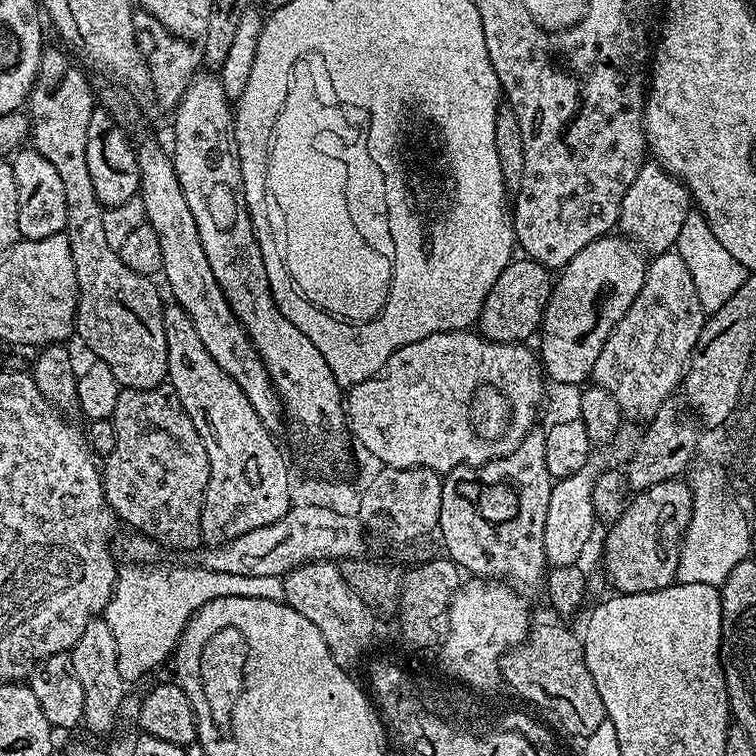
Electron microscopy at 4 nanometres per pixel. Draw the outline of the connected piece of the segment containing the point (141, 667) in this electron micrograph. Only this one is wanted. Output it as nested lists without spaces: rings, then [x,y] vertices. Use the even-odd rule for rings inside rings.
[[[125,563],[119,569],[116,585],[106,609],[106,619],[110,626],[110,634],[114,634],[114,650],[118,650],[118,674],[126,682],[140,680],[147,672],[152,672],[164,659],[171,657],[176,651],[188,619],[206,602],[214,602],[216,598],[270,598],[284,599],[284,581],[279,576],[266,578],[250,578],[246,574],[222,574],[211,572],[199,566],[193,568],[160,568],[145,567],[143,563]]]

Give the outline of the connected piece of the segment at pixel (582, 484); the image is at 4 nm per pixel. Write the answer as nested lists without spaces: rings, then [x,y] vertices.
[[[588,463],[569,476],[563,476],[551,485],[546,507],[542,512],[542,533],[544,545],[542,551],[545,561],[551,567],[570,566],[577,563],[584,552],[584,547],[592,540],[592,527],[597,527],[596,511],[592,505],[592,495],[596,485],[598,468],[595,463]]]

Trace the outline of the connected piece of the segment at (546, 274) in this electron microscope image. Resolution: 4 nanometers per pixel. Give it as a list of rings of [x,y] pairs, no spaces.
[[[527,258],[513,259],[498,274],[498,282],[490,286],[490,294],[486,294],[486,302],[480,311],[478,331],[486,340],[503,344],[528,342],[539,333],[544,322],[544,311],[548,299],[552,297],[554,276],[549,269],[542,267],[537,260]]]

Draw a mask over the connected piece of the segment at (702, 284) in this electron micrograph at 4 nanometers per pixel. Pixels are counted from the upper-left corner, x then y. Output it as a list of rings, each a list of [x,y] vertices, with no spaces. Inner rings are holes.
[[[698,210],[689,211],[683,222],[681,233],[674,249],[686,264],[698,293],[698,302],[706,314],[717,312],[734,296],[734,291],[742,286],[748,271],[715,237],[713,230]]]

